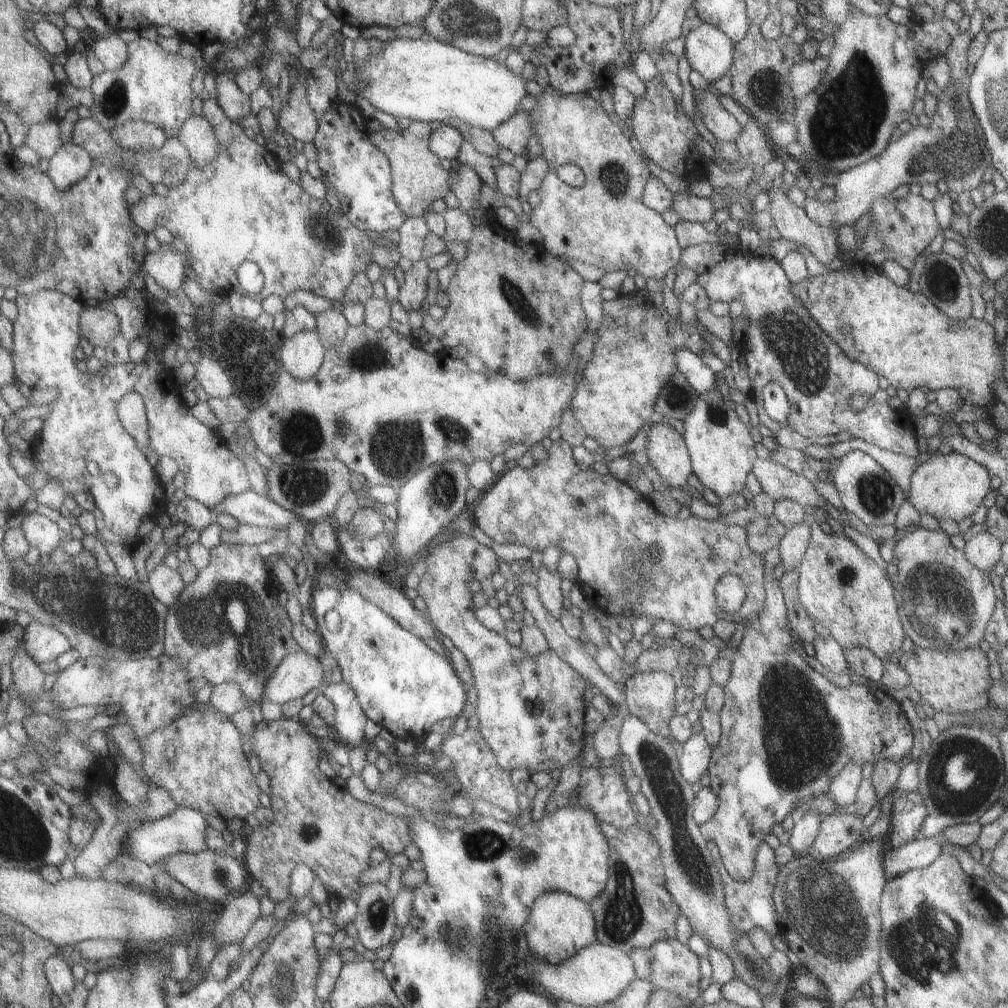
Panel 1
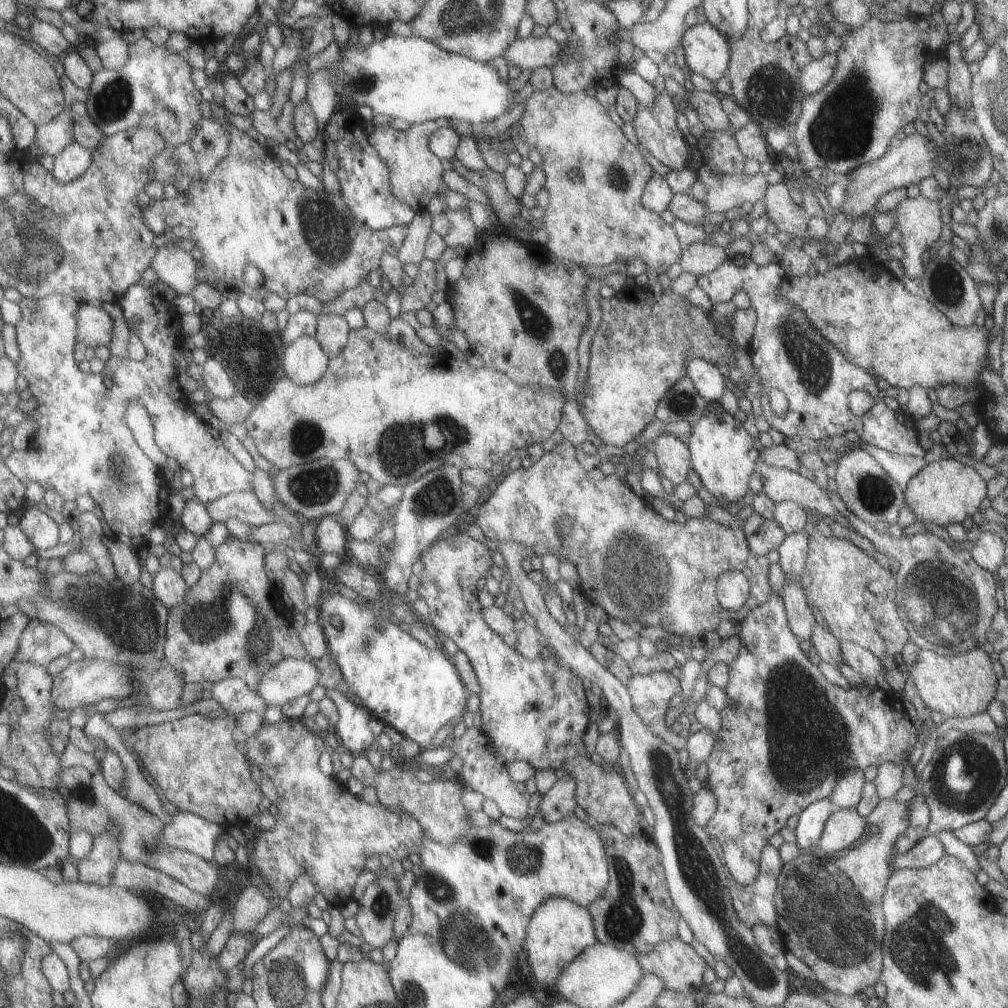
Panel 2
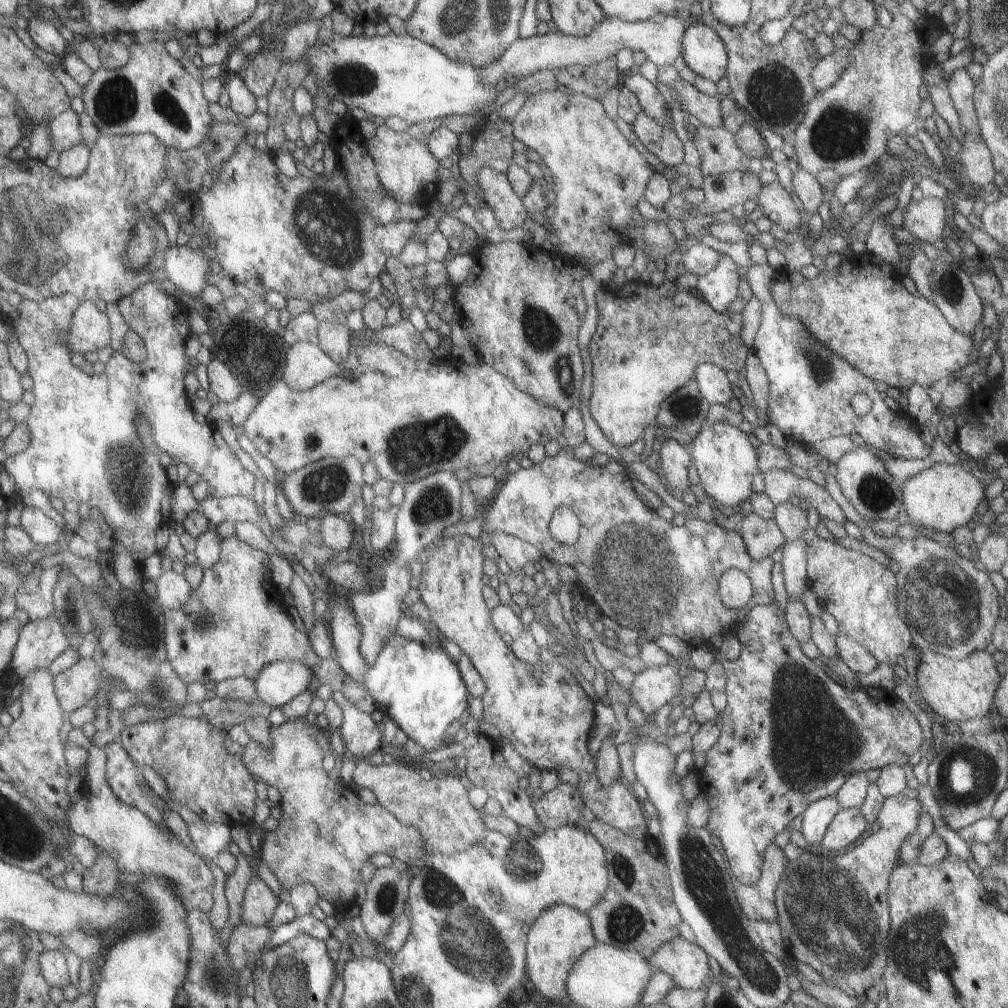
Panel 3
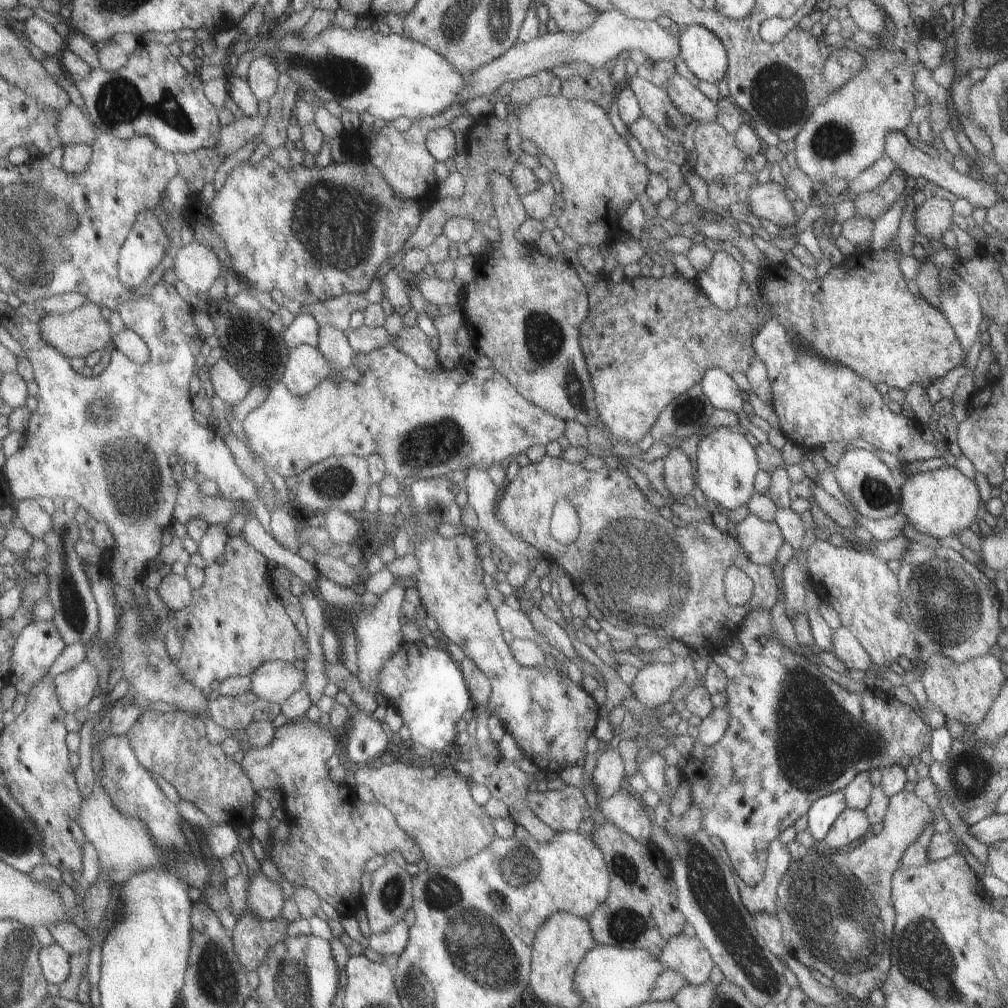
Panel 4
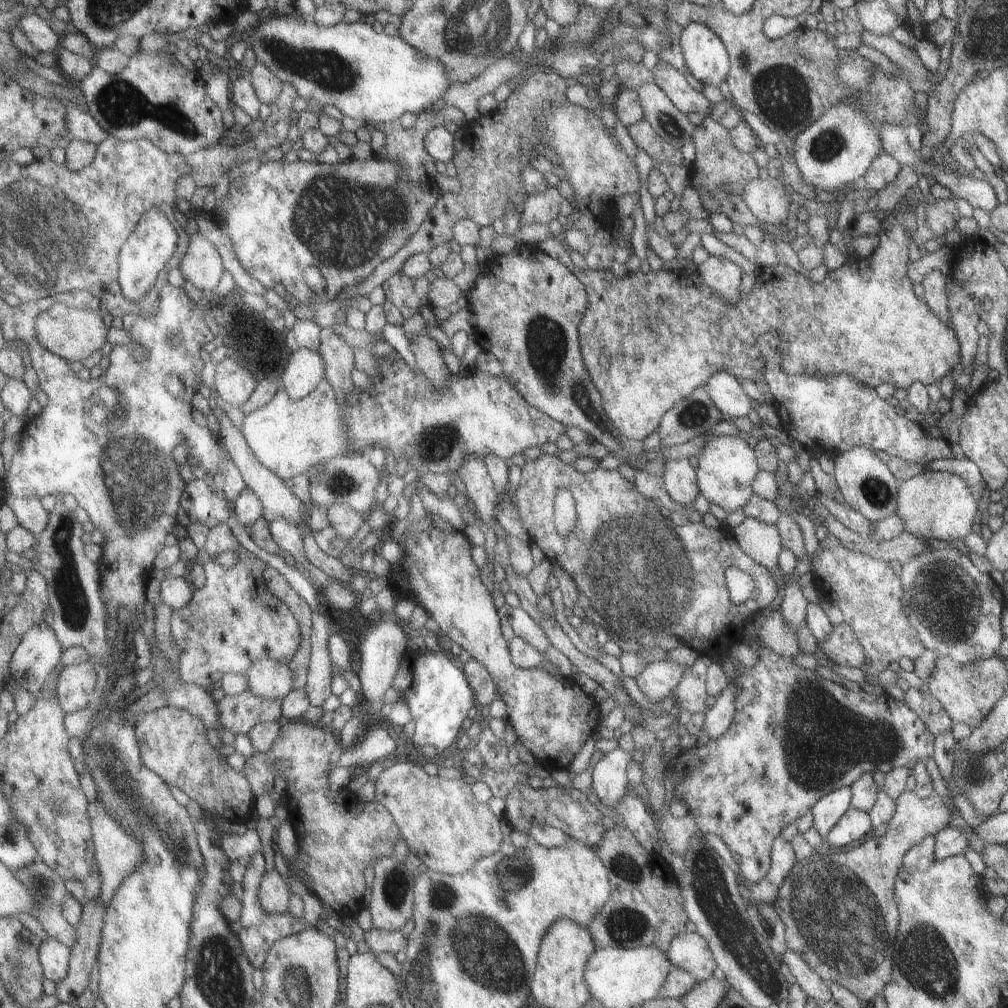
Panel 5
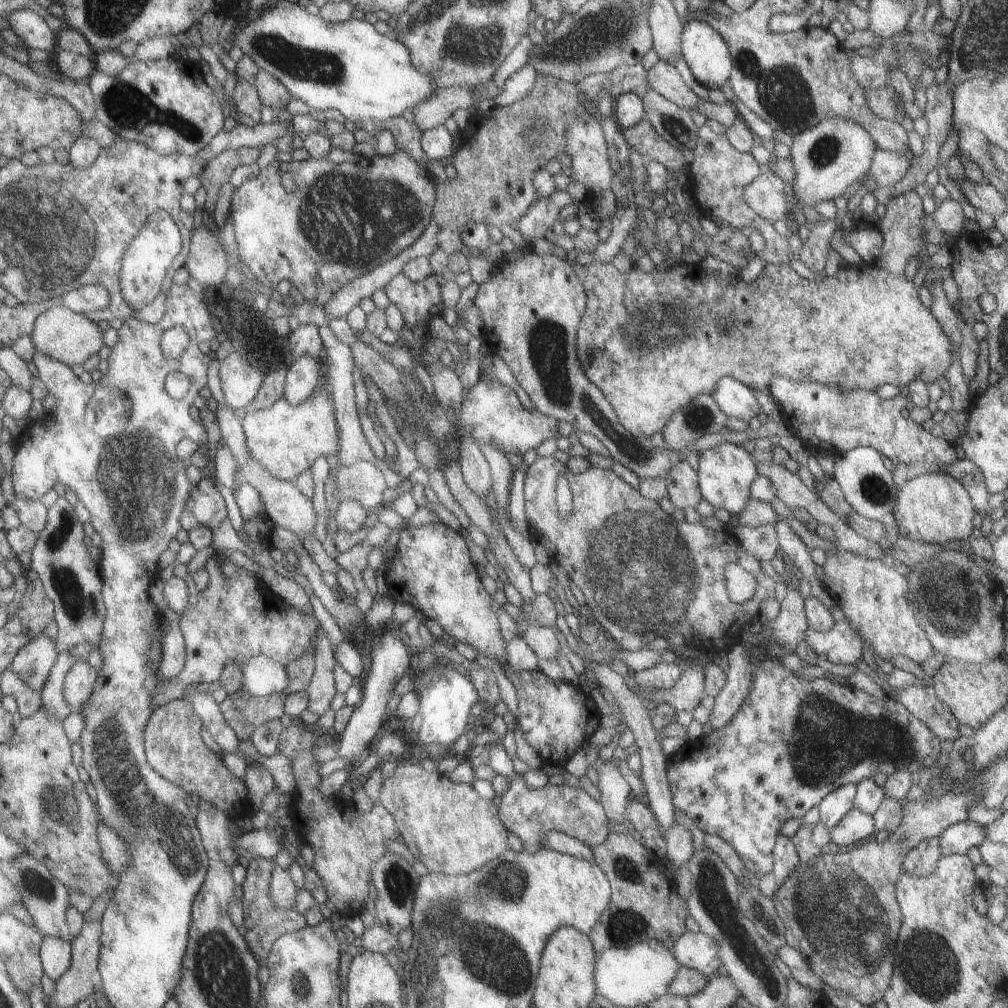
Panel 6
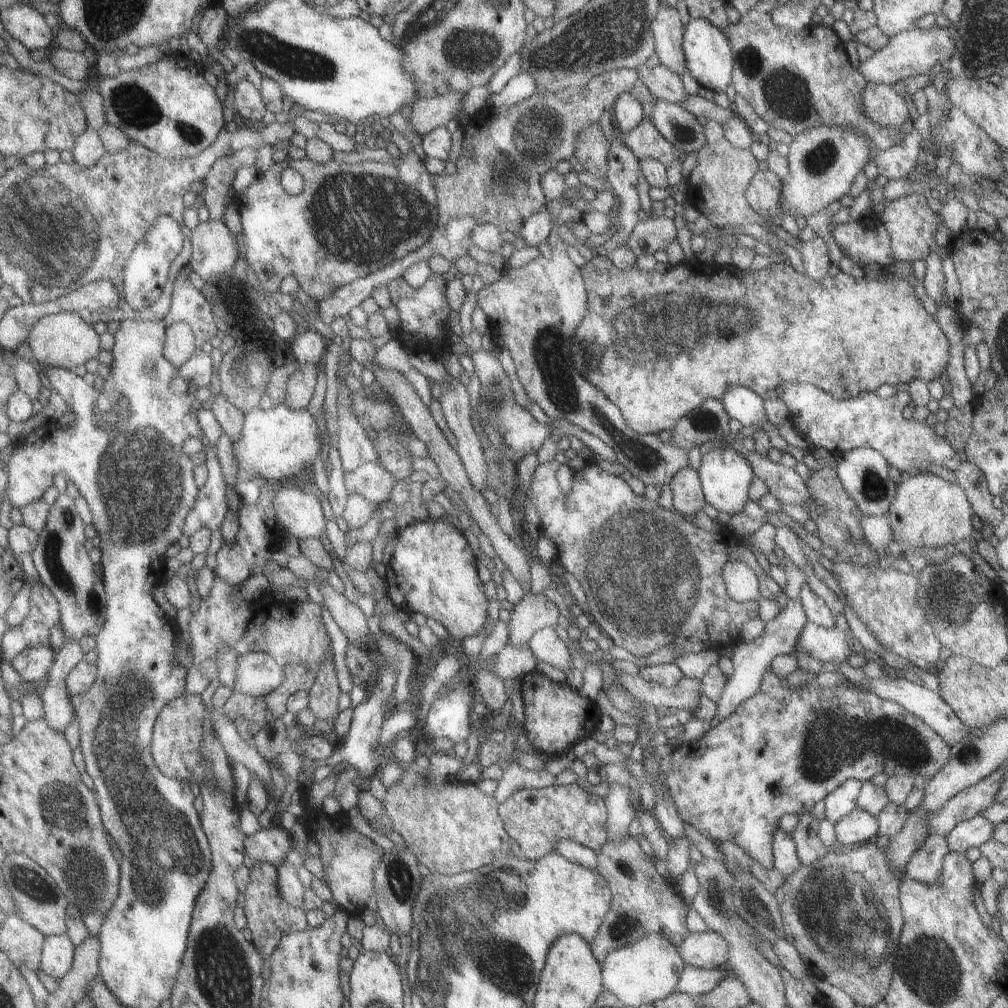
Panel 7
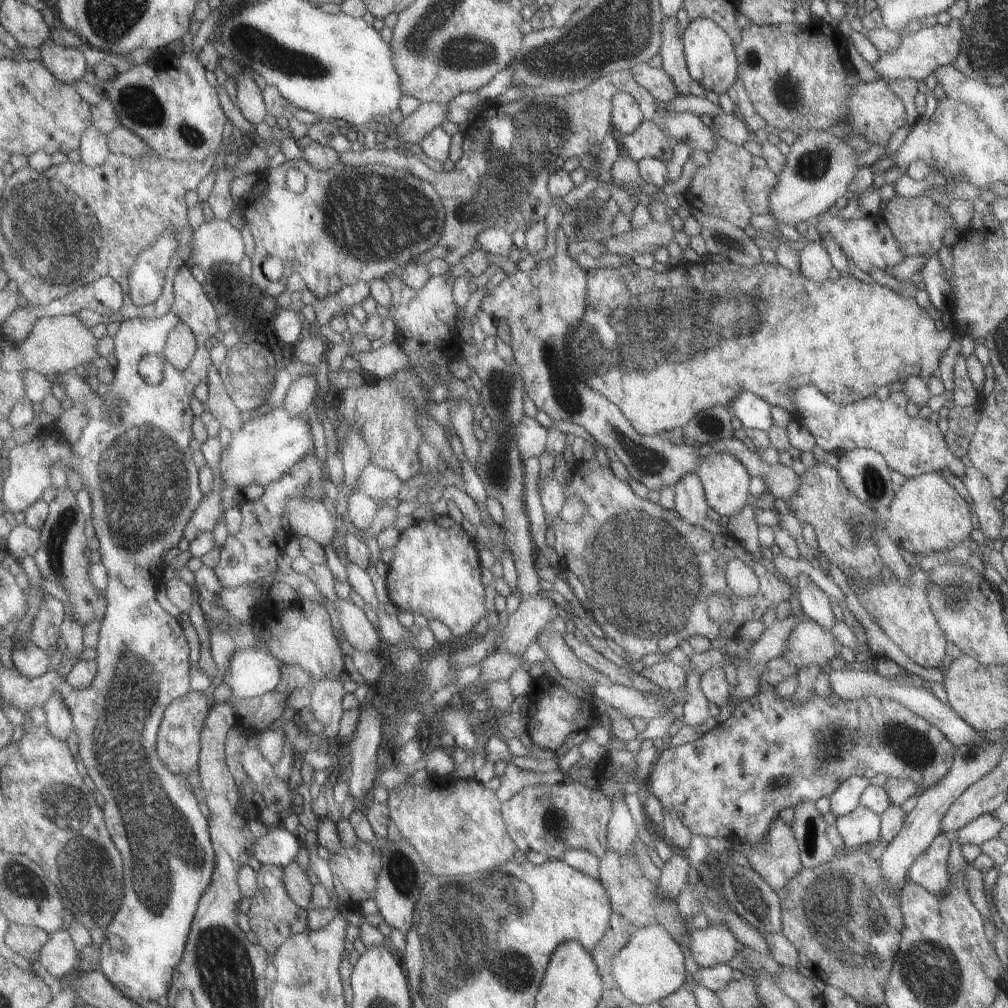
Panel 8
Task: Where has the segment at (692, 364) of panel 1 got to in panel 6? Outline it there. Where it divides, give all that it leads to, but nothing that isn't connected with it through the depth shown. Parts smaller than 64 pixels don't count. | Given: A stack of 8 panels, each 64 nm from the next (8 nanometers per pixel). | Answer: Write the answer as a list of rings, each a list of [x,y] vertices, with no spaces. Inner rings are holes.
[[[722,377],[710,394],[727,417],[735,416],[748,423],[754,416],[763,417],[760,403],[751,388],[733,378]]]

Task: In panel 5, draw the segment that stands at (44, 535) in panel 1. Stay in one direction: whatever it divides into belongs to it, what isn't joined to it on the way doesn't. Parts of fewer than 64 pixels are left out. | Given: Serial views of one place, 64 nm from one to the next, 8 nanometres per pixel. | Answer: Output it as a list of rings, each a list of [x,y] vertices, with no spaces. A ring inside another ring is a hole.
[[[10,494],[6,502],[14,510],[20,525],[31,530],[36,536],[40,536],[46,530],[51,519],[51,511],[44,508],[42,499],[17,497]]]

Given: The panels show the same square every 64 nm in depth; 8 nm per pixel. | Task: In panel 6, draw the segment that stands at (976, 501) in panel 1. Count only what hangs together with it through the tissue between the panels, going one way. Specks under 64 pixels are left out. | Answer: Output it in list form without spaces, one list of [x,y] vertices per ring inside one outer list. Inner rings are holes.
[[[930,468],[926,474],[916,476],[897,488],[892,514],[896,518],[900,537],[944,545],[950,540],[967,540],[972,536],[972,519],[976,516],[976,511],[968,491],[959,480]]]

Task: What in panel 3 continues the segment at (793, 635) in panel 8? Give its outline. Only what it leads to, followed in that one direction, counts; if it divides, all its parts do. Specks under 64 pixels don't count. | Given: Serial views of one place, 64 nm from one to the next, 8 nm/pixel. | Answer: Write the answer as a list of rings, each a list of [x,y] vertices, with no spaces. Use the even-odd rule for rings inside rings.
[[[838,633],[835,635],[837,656],[841,658],[850,670],[855,673],[864,674],[872,672],[878,666],[877,660],[853,638],[847,634]]]

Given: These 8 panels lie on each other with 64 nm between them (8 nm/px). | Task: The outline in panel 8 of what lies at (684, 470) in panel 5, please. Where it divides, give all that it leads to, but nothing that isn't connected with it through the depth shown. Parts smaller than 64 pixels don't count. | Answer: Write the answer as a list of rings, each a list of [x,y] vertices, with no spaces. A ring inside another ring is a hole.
[[[697,473],[684,475],[673,487],[674,511],[691,525],[701,526],[708,517],[709,506]]]

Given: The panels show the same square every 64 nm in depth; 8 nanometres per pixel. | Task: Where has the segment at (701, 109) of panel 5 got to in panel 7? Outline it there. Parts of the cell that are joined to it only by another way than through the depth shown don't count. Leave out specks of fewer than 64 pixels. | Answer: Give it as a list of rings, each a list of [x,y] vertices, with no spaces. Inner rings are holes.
[[[644,64],[636,68],[636,71],[641,82],[656,99],[679,104],[689,95],[683,88],[681,76],[665,66],[649,68]]]

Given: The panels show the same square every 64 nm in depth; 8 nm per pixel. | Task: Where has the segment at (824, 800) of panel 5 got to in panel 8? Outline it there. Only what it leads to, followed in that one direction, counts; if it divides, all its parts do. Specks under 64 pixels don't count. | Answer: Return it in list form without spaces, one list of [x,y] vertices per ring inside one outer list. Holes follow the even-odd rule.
[[[863,776],[847,778],[831,795],[829,810],[842,816],[859,805],[860,795],[870,784],[870,779]]]

